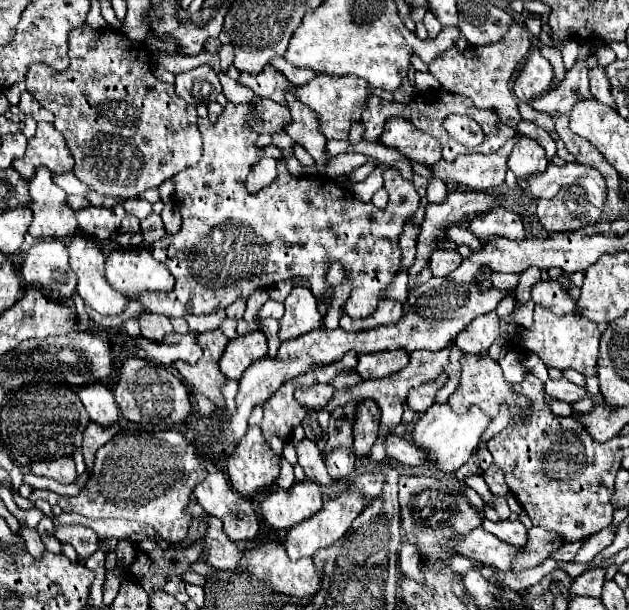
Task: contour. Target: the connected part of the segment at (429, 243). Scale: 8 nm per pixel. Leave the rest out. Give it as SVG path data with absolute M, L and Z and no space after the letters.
M451 190L443 204L429 204L425 208L425 220L421 224L421 234L417 240L417 260L409 268L409 288L415 288L415 278L435 250L437 236L441 236L447 226L459 222L465 216L475 216L497 206L499 202L493 194L475 190Z

